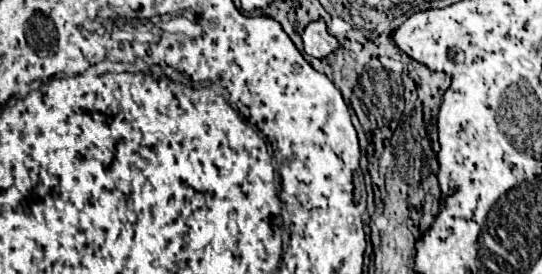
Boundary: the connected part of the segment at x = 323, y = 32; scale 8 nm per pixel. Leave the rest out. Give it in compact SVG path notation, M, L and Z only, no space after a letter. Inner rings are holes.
M322 20L310 22L306 26L302 34L302 42L304 42L304 52L314 58L326 58L330 52L338 48L338 40L332 34L328 34L326 24Z

